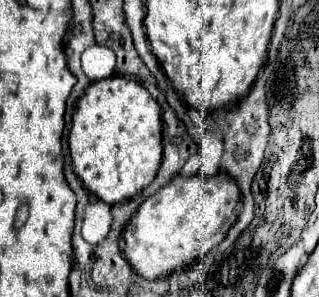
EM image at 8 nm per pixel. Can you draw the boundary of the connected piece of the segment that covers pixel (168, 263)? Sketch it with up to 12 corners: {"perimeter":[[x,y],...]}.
{"perimeter":[[177,174],[125,226],[149,280],[227,236],[239,186]]}

